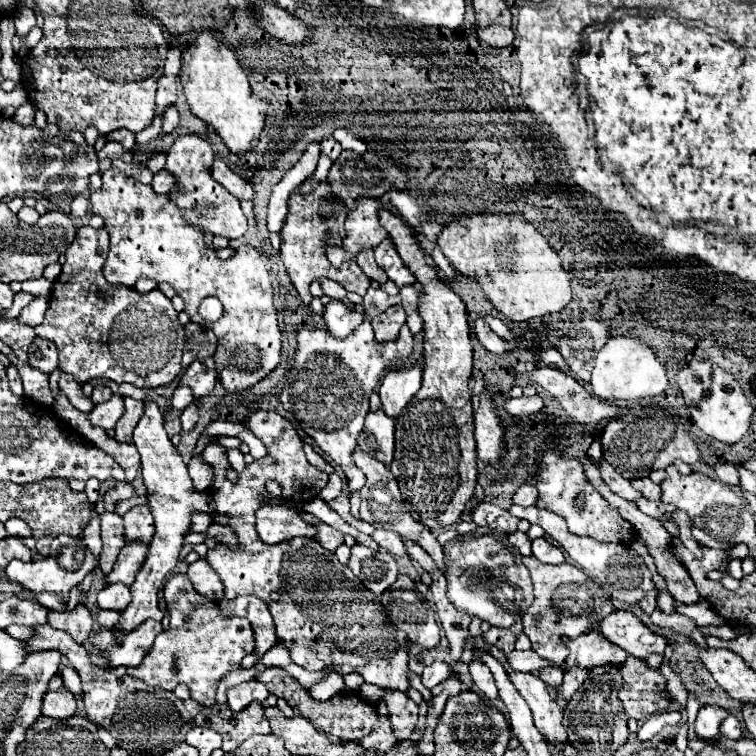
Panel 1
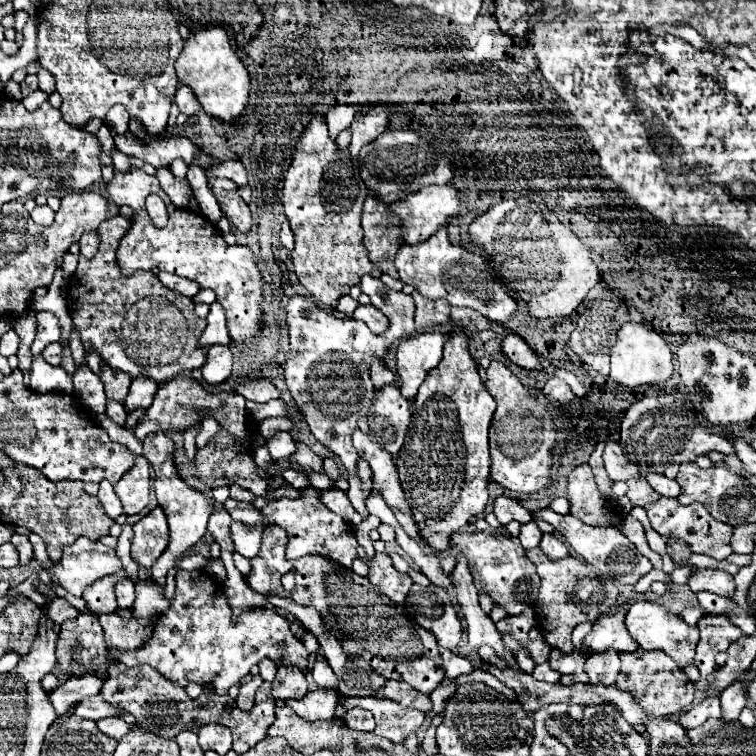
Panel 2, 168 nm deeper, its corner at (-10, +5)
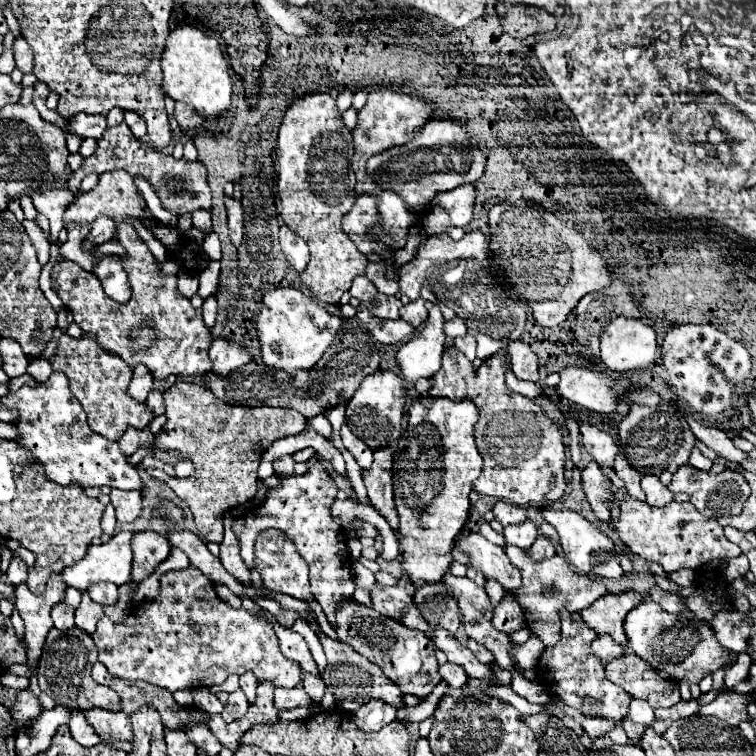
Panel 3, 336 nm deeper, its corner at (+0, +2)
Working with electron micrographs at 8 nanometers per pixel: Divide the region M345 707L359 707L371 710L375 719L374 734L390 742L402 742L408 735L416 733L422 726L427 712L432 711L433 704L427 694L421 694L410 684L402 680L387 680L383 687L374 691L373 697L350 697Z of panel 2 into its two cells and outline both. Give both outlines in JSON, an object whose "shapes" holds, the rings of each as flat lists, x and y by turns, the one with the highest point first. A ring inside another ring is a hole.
{"shapes":[[[387,680,383,687,374,691,373,697,378,699,393,700,400,706,420,710,420,712,432,711,433,704,427,694,421,694,410,684,402,680]],[[350,697,345,707,359,707,371,710,375,719,374,734,384,737,390,742,402,742,408,735,416,733,422,726,425,712,405,708,393,700,376,697]]]}

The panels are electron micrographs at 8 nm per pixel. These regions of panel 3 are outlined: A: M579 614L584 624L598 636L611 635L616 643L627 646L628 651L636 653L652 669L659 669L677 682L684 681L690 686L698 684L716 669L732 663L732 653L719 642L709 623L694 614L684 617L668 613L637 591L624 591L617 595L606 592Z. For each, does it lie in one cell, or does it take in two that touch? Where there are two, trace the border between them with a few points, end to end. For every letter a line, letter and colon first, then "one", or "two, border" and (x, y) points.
A: two, border (645, 599), (625, 616), (623, 629), (628, 646)

